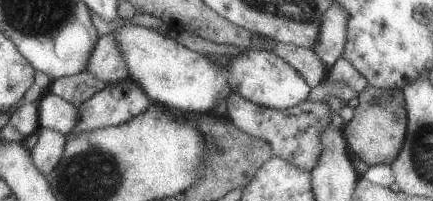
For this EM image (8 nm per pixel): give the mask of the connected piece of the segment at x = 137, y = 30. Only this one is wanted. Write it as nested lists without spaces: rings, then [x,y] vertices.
[[[127,23],[113,32],[132,73],[132,81],[149,94],[151,103],[187,114],[214,113],[218,102],[231,93],[228,69],[214,65],[203,54],[179,44],[173,34],[161,34],[147,26]]]

